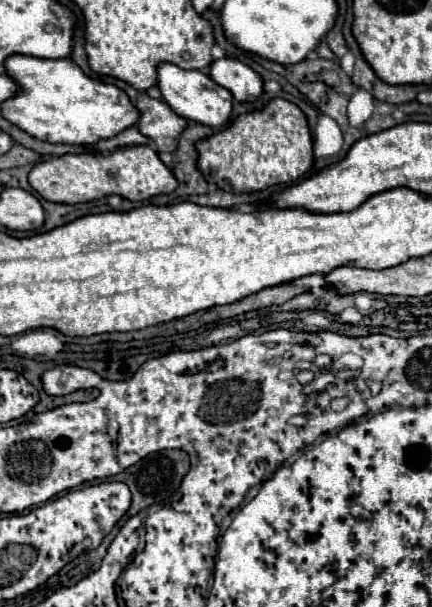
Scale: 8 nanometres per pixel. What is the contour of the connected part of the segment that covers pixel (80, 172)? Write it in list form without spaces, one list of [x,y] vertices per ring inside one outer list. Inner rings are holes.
[[[125,146],[117,148],[109,154],[65,154],[45,162],[39,162],[29,172],[29,184],[49,202],[59,204],[79,204],[93,202],[101,196],[117,194],[131,202],[143,202],[159,194],[173,192],[177,188],[177,180],[169,166],[161,162],[157,150],[151,146]]]

